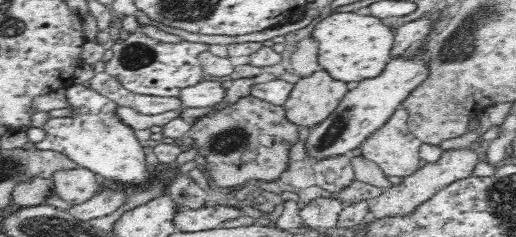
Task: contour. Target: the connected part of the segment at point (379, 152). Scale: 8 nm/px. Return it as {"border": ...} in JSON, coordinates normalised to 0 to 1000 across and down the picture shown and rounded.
{"border":[[[771,456],[700,616],[709,675],[731,688],[750,743],[793,743],[812,717],[812,591],[791,536],[791,485]]]}

